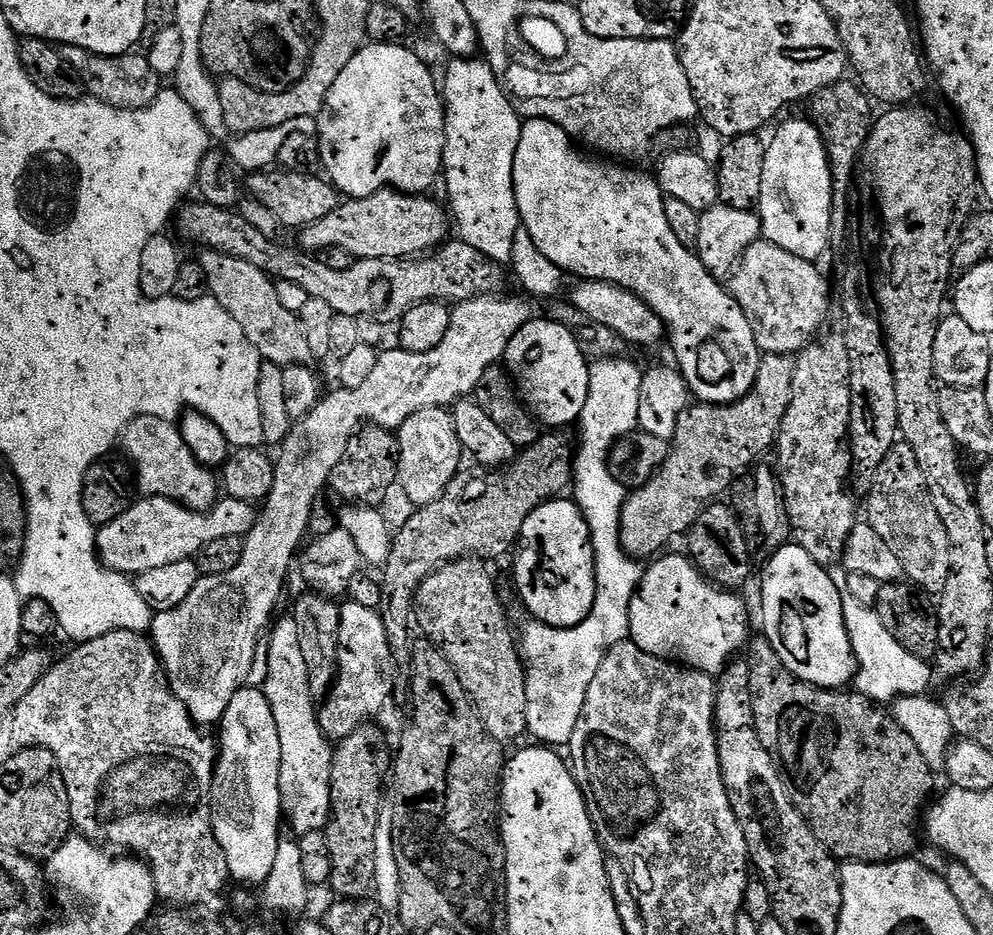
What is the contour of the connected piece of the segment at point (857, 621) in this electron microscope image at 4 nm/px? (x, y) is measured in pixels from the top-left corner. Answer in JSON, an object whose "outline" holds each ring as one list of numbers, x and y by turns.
{"outline":[[829,567,828,573,834,586,838,586,838,594,842,598,844,625,852,643,852,655,856,657,855,691,880,706,895,702,901,696,925,695,932,680,934,681,929,661,919,660,917,656,910,654,910,650,906,650,906,646,902,646,902,642,898,642,898,638,894,638,894,634,890,634,886,626,882,626,882,618,878,618,875,607,858,602,858,598,850,594,846,586,848,573,843,567]]}

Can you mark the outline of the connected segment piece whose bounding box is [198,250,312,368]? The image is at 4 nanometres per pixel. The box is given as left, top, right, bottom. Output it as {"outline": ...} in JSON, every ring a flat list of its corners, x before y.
{"outline":[[211,250,199,253,198,262,206,274,208,283,207,295,217,300,220,306,242,327,247,341,254,346,261,359,280,367,300,366,307,363,312,351,299,317,283,306,278,299,276,281,267,276,258,266,250,266,250,262,242,262,242,258,234,258,230,254,222,254]]}

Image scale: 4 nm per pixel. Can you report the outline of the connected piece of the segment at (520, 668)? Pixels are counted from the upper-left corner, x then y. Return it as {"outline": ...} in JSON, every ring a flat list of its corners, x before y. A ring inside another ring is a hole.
{"outline":[[475,558,445,562,439,570,430,573,418,586,414,594,414,620,424,631,423,639,434,645,450,662,454,674,464,687,464,695,472,701,472,707,480,717,480,725,501,746,508,746,511,740,522,737,528,731,528,677,520,655,517,637,508,626,508,618,500,606,496,584,487,572,485,561]]}

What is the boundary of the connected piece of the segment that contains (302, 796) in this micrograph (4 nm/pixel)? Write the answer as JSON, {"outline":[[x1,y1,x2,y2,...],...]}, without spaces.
{"outline":[[290,614,277,619,271,625,266,640,268,673,263,692,274,710,274,723,278,726,278,742,282,742,282,770,280,771,280,795,283,807,292,816,292,828,303,833,306,825,300,816,312,808,312,796,326,798,332,781,333,745,320,729,318,708,308,685,306,658,302,658,302,646,298,646,298,622]]}

